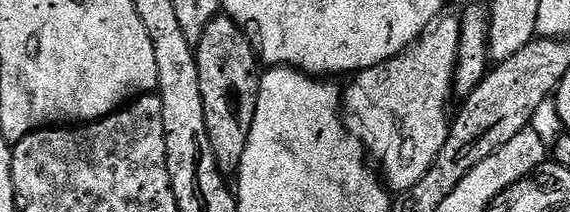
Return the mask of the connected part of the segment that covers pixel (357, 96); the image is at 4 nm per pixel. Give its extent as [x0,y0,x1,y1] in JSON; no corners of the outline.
[345,16,462,195]

